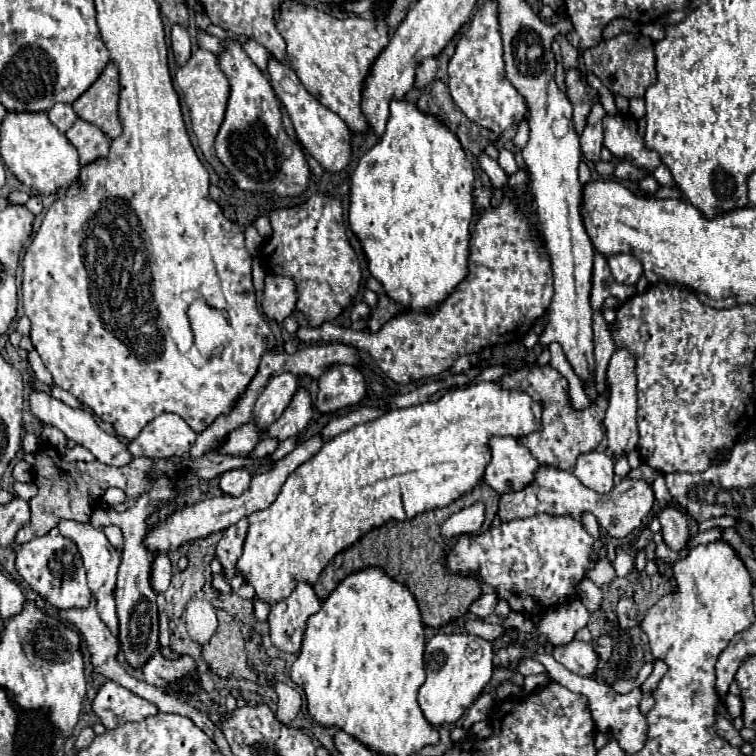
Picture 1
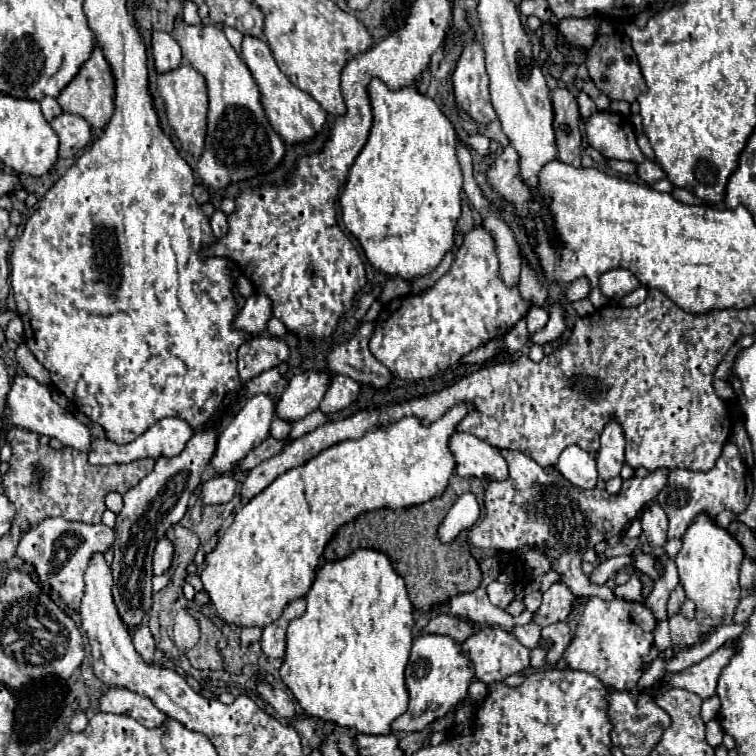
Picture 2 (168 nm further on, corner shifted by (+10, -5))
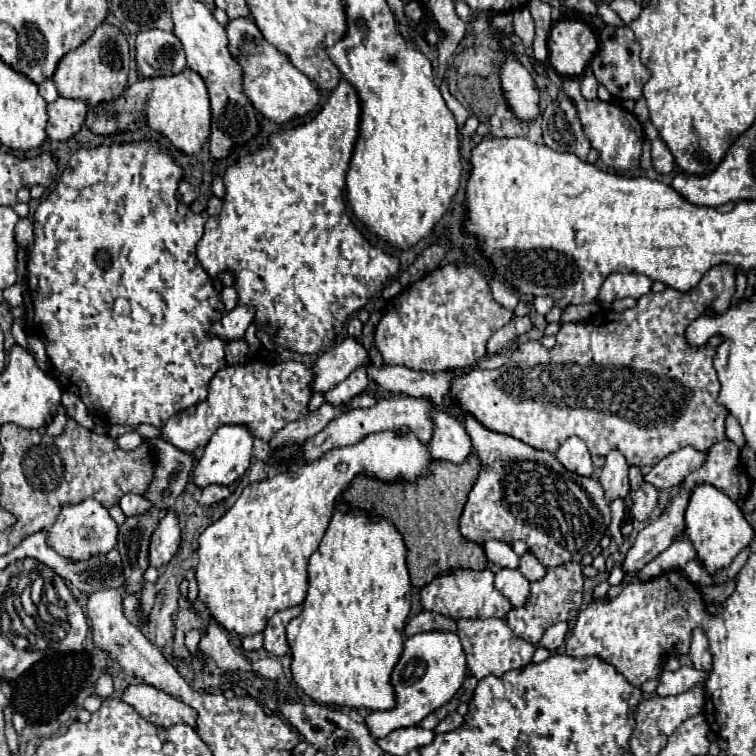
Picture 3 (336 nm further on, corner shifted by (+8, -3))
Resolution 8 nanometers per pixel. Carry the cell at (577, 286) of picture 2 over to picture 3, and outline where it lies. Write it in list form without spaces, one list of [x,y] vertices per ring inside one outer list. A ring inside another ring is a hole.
[[[536,296],[536,298],[532,300],[532,308],[534,308],[538,314],[546,316],[546,314],[554,308],[554,300],[552,300],[550,296]]]

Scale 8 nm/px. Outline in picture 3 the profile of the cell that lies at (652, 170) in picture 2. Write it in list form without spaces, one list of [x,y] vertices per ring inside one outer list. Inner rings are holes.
[[[660,138],[652,140],[652,166],[658,174],[670,174],[674,170],[674,158]]]

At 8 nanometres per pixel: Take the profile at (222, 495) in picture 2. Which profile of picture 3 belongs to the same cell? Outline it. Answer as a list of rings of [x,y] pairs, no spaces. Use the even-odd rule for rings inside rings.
[[[212,484],[212,486],[206,486],[204,490],[202,490],[202,496],[200,496],[200,504],[202,506],[210,506],[210,504],[214,504],[214,502],[220,502],[220,500],[224,500],[224,498],[228,498],[232,492],[230,492],[230,488],[228,486],[220,486],[220,484]]]

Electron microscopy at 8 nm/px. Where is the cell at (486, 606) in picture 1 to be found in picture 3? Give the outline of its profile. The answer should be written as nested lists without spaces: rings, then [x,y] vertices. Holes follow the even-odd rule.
[[[456,570],[456,572],[446,572],[440,578],[432,580],[428,586],[422,588],[422,606],[426,610],[432,610],[442,616],[450,618],[506,618],[510,612],[510,602],[494,588],[494,574],[492,570]]]

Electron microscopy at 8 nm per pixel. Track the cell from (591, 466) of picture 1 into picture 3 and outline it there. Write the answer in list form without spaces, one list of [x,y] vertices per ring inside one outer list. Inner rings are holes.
[[[576,436],[568,438],[560,446],[560,450],[556,452],[556,458],[560,460],[560,464],[566,470],[570,470],[578,476],[592,476],[592,472],[594,472],[594,464],[592,464],[592,458],[590,458],[586,444]]]

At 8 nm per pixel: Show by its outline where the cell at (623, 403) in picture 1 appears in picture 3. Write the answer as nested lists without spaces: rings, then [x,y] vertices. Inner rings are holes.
[[[610,450],[606,456],[606,464],[600,472],[600,484],[606,492],[608,500],[626,498],[630,492],[628,484],[628,464],[620,450]]]

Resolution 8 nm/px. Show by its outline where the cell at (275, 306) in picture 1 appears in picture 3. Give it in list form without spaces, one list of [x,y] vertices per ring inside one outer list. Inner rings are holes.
[[[236,306],[232,312],[228,312],[218,324],[212,326],[214,334],[218,334],[222,340],[238,340],[244,336],[246,328],[254,322],[256,310],[254,306]]]

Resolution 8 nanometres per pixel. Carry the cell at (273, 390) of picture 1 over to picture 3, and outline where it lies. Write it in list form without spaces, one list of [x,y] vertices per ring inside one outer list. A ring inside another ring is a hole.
[[[228,424],[228,426],[220,426],[216,430],[216,434],[210,438],[204,456],[200,458],[200,462],[194,468],[194,482],[200,488],[206,488],[210,484],[232,484],[234,480],[238,480],[250,466],[252,460],[252,444],[254,444],[254,434],[246,428],[246,426],[238,426],[238,424]]]

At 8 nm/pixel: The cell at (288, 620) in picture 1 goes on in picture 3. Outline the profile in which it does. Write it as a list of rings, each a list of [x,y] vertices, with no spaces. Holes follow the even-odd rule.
[[[294,606],[282,612],[276,612],[264,630],[264,648],[274,654],[274,656],[284,656],[290,652],[288,642],[286,642],[286,626],[292,618],[296,618],[302,612],[302,606]]]

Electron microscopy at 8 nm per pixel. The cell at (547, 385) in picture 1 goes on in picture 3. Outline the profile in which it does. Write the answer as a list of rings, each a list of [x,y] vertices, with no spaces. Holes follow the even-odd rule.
[[[722,264],[706,272],[700,284],[690,292],[678,292],[674,288],[666,288],[664,292],[650,292],[644,294],[634,308],[628,308],[624,312],[600,310],[594,314],[594,316],[608,316],[608,322],[604,320],[604,322],[564,324],[556,334],[556,346],[552,350],[546,350],[536,340],[528,340],[520,348],[514,348],[512,360],[502,368],[498,370],[472,368],[464,376],[456,378],[448,392],[450,400],[448,404],[434,404],[430,398],[400,396],[400,398],[380,400],[368,410],[364,408],[350,410],[334,418],[334,422],[330,422],[326,430],[320,430],[314,438],[308,438],[304,444],[300,444],[300,448],[304,450],[302,462],[304,464],[314,462],[332,448],[356,444],[366,434],[382,430],[402,430],[402,432],[412,430],[424,444],[428,444],[434,434],[434,422],[432,422],[434,410],[446,412],[462,424],[466,420],[466,414],[470,414],[472,418],[482,422],[482,426],[486,426],[488,430],[518,438],[530,444],[532,448],[546,450],[550,454],[556,454],[558,446],[574,434],[588,444],[592,456],[606,456],[610,450],[618,448],[626,456],[628,464],[638,468],[656,466],[664,456],[684,446],[692,446],[696,450],[706,452],[712,444],[726,438],[724,418],[728,410],[722,404],[718,404],[720,382],[712,366],[714,362],[712,356],[716,354],[718,344],[722,344],[722,338],[714,336],[710,338],[710,346],[692,350],[684,332],[686,326],[690,326],[690,322],[694,322],[706,312],[722,316],[730,308],[736,290],[734,282],[736,282],[734,268]]]

